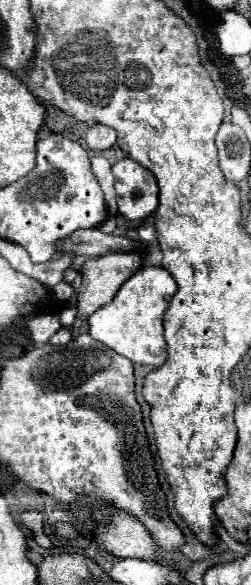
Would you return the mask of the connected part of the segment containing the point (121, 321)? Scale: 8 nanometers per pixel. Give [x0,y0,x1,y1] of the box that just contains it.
[90,266,176,366]

